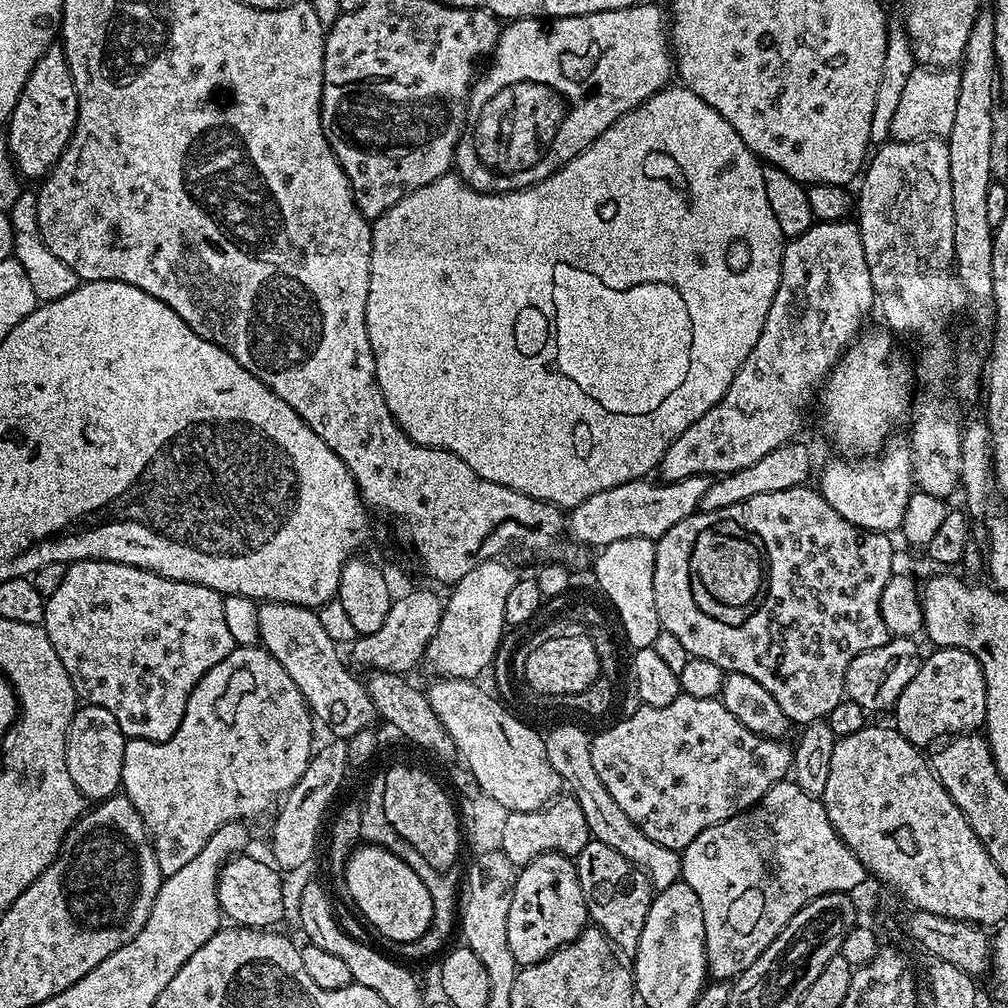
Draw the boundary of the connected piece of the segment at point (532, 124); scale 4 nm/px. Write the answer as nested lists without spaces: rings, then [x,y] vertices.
[[[638,2],[633,8],[623,8],[622,10],[606,10],[605,12],[599,12],[598,14],[586,14],[585,16],[562,16],[559,18],[549,19],[547,22],[541,22],[536,18],[525,18],[522,20],[511,21],[501,31],[500,42],[496,45],[494,49],[494,57],[496,56],[496,65],[488,72],[488,77],[484,80],[484,92],[488,96],[492,96],[484,105],[480,108],[480,113],[475,113],[474,124],[476,120],[476,148],[480,151],[480,156],[476,156],[468,164],[468,176],[466,175],[466,180],[471,187],[476,188],[479,192],[518,192],[525,188],[531,188],[533,184],[540,184],[543,180],[547,180],[548,177],[556,173],[557,170],[564,167],[565,164],[569,164],[576,156],[579,156],[584,149],[589,148],[600,135],[607,130],[611,124],[616,120],[620,119],[621,116],[626,116],[630,112],[637,111],[640,105],[644,103],[645,100],[649,100],[655,92],[659,92],[661,88],[665,87],[669,83],[668,75],[673,75],[674,72],[674,56],[670,51],[670,36],[666,31],[666,12],[659,8],[656,4],[644,4],[644,2]]]

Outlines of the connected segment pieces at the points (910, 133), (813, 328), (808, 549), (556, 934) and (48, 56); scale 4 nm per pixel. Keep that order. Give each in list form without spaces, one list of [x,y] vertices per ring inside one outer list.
[[[916,66],[916,69],[909,74],[908,81],[900,92],[900,101],[892,112],[891,139],[899,142],[948,137],[954,126],[954,114],[958,110],[959,85],[959,71]]]
[[[847,219],[816,222],[810,230],[785,243],[778,290],[754,350],[744,359],[744,365],[732,379],[732,385],[720,403],[689,426],[666,450],[664,459],[658,465],[658,472],[664,475],[661,477],[665,481],[691,476],[719,478],[731,472],[746,470],[771,451],[791,445],[799,437],[796,435],[803,430],[808,420],[808,407],[820,383],[825,379],[824,384],[833,375],[837,365],[845,359],[846,353],[861,335],[860,327],[868,311],[874,308],[876,291],[870,282],[870,266],[866,262],[860,230],[855,223],[848,223]]]
[[[801,486],[792,489],[778,490],[774,493],[754,494],[753,497],[746,498],[734,505],[728,505],[725,508],[716,511],[697,511],[695,514],[687,516],[682,522],[678,522],[678,526],[667,530],[666,534],[656,540],[656,561],[654,562],[654,602],[658,606],[658,618],[660,619],[660,627],[665,632],[674,634],[674,638],[678,638],[678,642],[682,642],[682,646],[686,646],[689,657],[698,659],[709,659],[714,662],[725,672],[737,672],[738,674],[746,674],[749,678],[754,678],[754,682],[762,682],[762,686],[766,686],[766,690],[770,690],[770,694],[774,694],[774,702],[778,702],[778,706],[782,706],[782,710],[787,714],[789,721],[793,725],[807,726],[815,720],[823,720],[828,718],[831,712],[841,701],[845,699],[844,675],[850,666],[850,662],[854,662],[854,658],[858,658],[863,652],[869,652],[871,648],[877,648],[888,643],[890,633],[883,622],[883,616],[880,613],[880,599],[882,598],[883,588],[888,585],[888,581],[894,575],[892,568],[892,539],[891,535],[883,532],[867,532],[864,528],[854,526],[850,522],[846,522],[846,518],[842,518],[842,514],[838,514],[838,510],[834,510],[834,506],[830,506],[830,502],[826,502],[826,498],[821,496],[815,487]]]
[[[547,852],[519,869],[520,877],[517,875],[514,880],[512,905],[508,915],[508,941],[517,965],[527,966],[544,960],[572,940],[578,939],[589,923],[589,901],[586,899],[586,888],[582,883],[581,873],[579,876],[572,864],[575,863],[560,852]]]
[[[59,46],[44,51],[34,66],[7,125],[6,144],[21,177],[47,177],[62,155],[69,151],[76,130],[79,98],[72,73],[67,69],[65,61],[63,50]]]

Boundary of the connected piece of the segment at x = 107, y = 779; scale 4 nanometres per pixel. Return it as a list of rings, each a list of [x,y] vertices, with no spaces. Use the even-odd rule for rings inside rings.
[[[86,704],[77,711],[68,736],[67,766],[81,796],[89,801],[100,802],[121,789],[127,741],[120,723],[110,710]]]

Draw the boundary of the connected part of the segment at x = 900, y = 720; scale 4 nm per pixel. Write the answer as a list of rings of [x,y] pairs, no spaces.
[[[937,647],[935,651],[921,663],[894,705],[896,731],[921,750],[935,740],[971,733],[988,718],[988,678],[979,656],[965,648]]]

